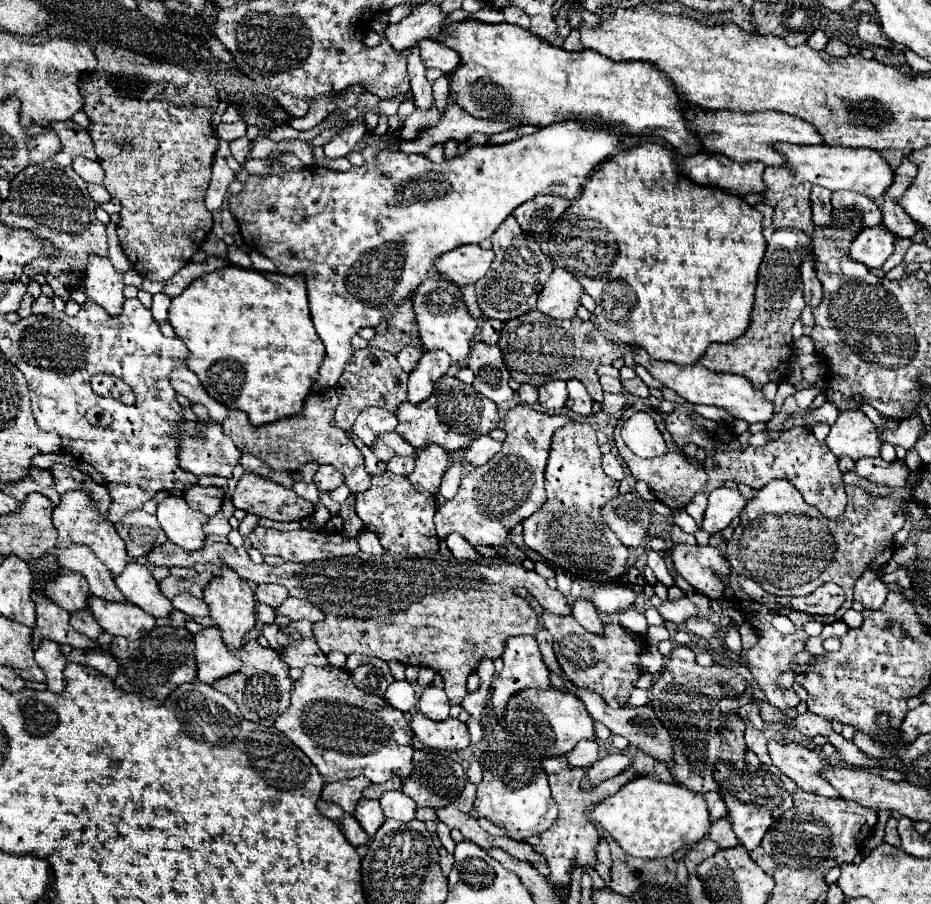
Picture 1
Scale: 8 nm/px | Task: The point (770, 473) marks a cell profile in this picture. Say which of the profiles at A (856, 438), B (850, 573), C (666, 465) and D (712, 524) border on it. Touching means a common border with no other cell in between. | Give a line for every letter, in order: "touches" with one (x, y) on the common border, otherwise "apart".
A: touches (831, 450)
B: touches (807, 502)
C: touches (704, 488)
D: touches (706, 504)

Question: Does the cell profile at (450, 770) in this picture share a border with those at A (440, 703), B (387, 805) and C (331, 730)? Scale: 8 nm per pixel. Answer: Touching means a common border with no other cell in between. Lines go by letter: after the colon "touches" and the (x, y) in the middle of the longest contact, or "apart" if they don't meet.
A: apart
B: touches (409, 797)
C: touches (412, 765)

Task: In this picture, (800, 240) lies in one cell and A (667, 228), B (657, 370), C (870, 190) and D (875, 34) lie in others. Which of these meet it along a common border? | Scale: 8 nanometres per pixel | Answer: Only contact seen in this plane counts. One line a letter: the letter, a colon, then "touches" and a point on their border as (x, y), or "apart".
A: touches (754, 300)
B: touches (729, 372)
C: apart
D: apart

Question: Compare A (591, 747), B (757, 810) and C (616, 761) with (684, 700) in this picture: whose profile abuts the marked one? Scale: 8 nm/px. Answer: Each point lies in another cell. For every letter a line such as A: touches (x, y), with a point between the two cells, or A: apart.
A: apart
B: touches (713, 774)
C: apart

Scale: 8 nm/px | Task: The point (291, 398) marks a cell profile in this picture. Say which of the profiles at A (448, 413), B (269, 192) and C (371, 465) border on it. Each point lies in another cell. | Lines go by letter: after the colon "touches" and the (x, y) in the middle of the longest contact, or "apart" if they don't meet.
A: apart
B: touches (311, 319)
C: apart

